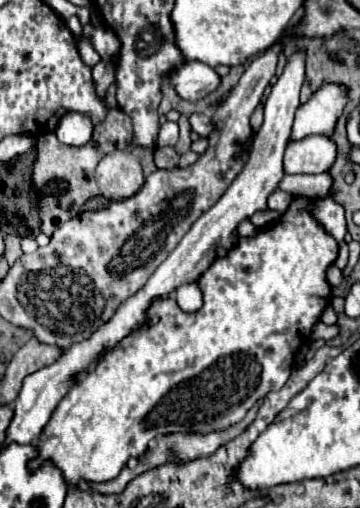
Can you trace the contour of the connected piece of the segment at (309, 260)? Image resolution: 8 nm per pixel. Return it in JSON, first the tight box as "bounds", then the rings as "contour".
{"bounds":[32,196,338,484],"contour":[[[294,196],[288,210],[272,224],[258,228],[258,232],[250,238],[238,238],[238,244],[234,248],[228,250],[228,254],[224,258],[216,258],[210,268],[206,270],[206,274],[202,274],[202,278],[196,280],[196,284],[202,290],[202,308],[198,312],[184,312],[174,298],[166,298],[166,300],[158,300],[154,302],[154,306],[150,308],[150,318],[158,318],[158,322],[154,322],[154,326],[150,326],[150,330],[138,330],[138,334],[130,334],[130,338],[126,338],[126,342],[122,342],[122,346],[118,346],[118,350],[110,350],[110,354],[106,354],[106,358],[102,358],[102,362],[98,362],[98,366],[90,368],[86,372],[86,376],[82,376],[74,388],[70,388],[70,392],[60,400],[60,404],[56,406],[48,426],[44,428],[42,436],[38,438],[38,452],[40,456],[32,462],[32,466],[38,466],[42,460],[54,460],[56,466],[64,472],[64,478],[68,484],[80,484],[82,480],[90,480],[90,482],[106,482],[112,480],[120,474],[120,470],[126,466],[128,458],[138,458],[140,454],[146,452],[148,442],[152,438],[170,434],[170,432],[210,432],[210,430],[222,430],[228,428],[232,424],[236,424],[238,420],[244,418],[244,414],[252,408],[252,404],[256,400],[260,400],[264,394],[272,392],[272,390],[280,390],[292,368],[294,368],[294,354],[296,348],[300,350],[300,346],[306,340],[306,332],[304,330],[312,330],[312,326],[320,320],[322,310],[326,308],[326,304],[330,304],[332,300],[332,288],[326,280],[326,268],[336,260],[338,256],[338,242],[324,230],[324,226],[312,216],[312,198],[306,196]]]}

